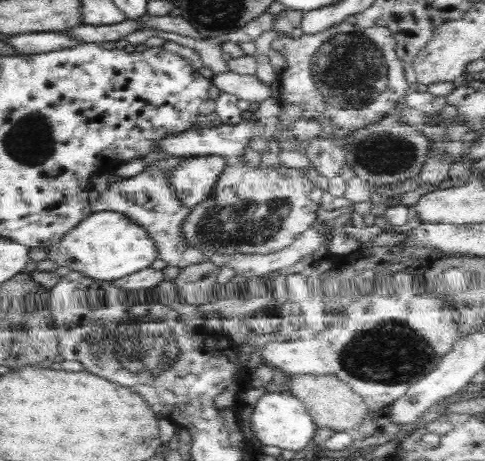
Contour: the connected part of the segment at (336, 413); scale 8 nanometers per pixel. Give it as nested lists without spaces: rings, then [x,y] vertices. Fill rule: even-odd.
[[[291,375],[287,385],[293,397],[305,406],[316,428],[330,428],[335,432],[354,431],[369,409],[364,399],[336,375]]]

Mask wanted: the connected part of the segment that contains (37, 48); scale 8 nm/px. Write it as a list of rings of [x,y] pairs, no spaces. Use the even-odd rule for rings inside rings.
[[[51,32],[51,33],[24,33],[24,34],[16,34],[16,36],[6,36],[6,40],[4,40],[4,42],[6,42],[6,44],[8,44],[8,46],[12,47],[12,50],[14,50],[14,54],[42,54],[43,52],[50,52],[50,51],[55,51],[55,50],[60,50],[60,49],[65,49],[65,48],[70,48],[71,46],[77,45],[78,43],[82,43],[82,42],[78,42],[77,40],[74,40],[73,38],[70,38],[67,34],[62,33],[55,33],[55,32]]]

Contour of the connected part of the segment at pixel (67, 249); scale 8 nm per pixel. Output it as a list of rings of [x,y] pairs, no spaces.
[[[106,211],[90,212],[82,222],[68,229],[60,241],[45,248],[48,260],[59,267],[96,280],[114,281],[149,267],[158,258],[158,248],[146,231],[126,216]]]

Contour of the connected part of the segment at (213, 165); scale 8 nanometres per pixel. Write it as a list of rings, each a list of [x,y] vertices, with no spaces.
[[[218,156],[185,157],[169,171],[170,187],[178,201],[192,209],[208,198],[218,174],[226,166],[226,158]]]

